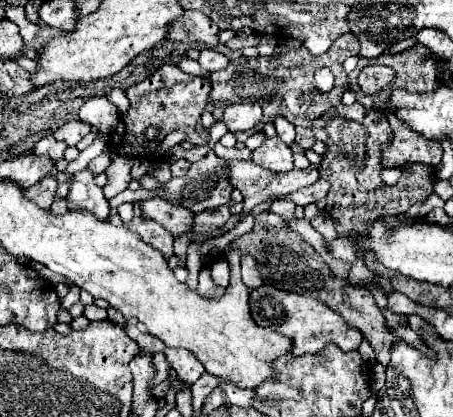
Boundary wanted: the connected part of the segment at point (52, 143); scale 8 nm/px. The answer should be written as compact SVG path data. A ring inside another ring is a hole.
M48 135L35 145L34 154L37 156L48 156L54 158L54 162L58 162L62 158L64 150L66 150L64 142L58 142L52 135Z

